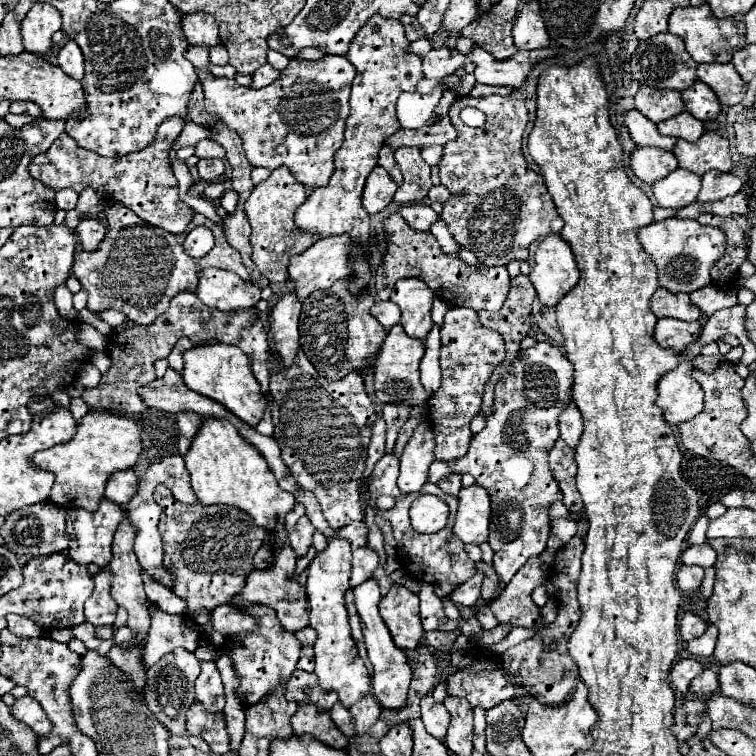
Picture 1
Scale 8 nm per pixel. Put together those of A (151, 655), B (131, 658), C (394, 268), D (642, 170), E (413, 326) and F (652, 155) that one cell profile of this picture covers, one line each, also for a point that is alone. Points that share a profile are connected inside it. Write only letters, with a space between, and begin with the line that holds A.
A
B
C
D F
E

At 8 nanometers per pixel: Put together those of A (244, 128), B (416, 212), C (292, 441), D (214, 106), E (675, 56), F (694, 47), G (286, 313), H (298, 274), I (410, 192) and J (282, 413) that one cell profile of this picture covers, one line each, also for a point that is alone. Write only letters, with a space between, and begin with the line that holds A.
A D
B
C J
E
F
G
H
I

